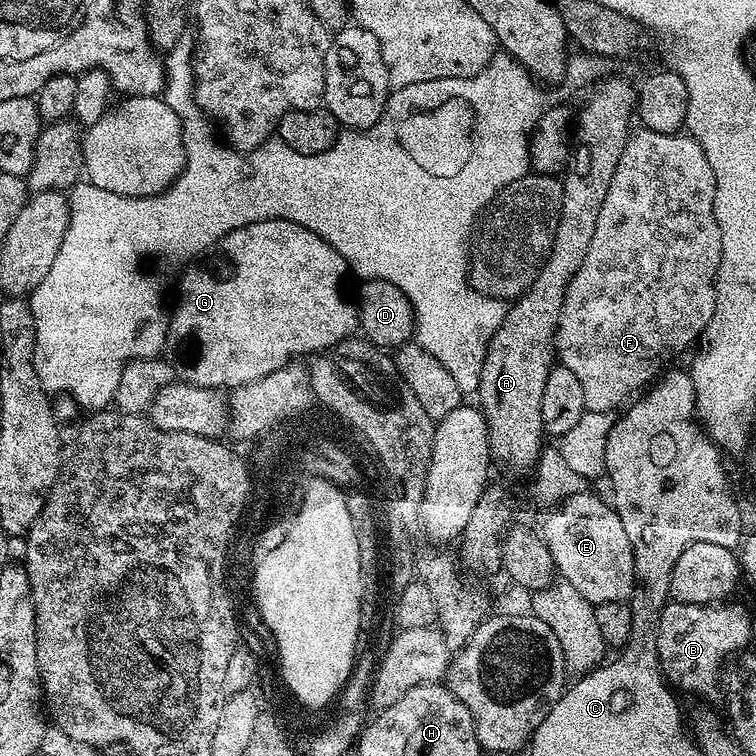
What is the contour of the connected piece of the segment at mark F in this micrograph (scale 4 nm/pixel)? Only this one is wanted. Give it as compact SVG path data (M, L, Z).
M643 126L637 129L637 132L635 129L629 135L626 146L622 150L622 158L618 158L618 170L614 170L614 178L610 178L610 190L606 194L606 202L602 202L602 211L598 213L598 226L594 230L594 238L590 238L590 250L586 250L586 262L582 262L578 274L574 274L566 290L562 302L560 328L556 331L555 355L562 367L577 376L578 382L582 385L584 407L589 413L608 412L616 407L619 409L629 397L639 393L645 386L651 385L661 375L660 367L671 356L678 355L691 340L699 341L705 335L716 305L716 275L722 258L722 234L718 230L718 222L714 214L714 194L716 193L714 170L702 146L698 146L698 142L691 136L658 134Z

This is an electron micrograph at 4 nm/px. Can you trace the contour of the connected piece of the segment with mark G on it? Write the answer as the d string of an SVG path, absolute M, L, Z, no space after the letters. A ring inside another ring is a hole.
M289 220L254 222L226 234L218 248L232 263L232 276L219 280L206 269L192 266L178 280L180 293L176 296L176 309L170 312L167 347L176 348L183 340L196 343L189 360L174 364L175 375L183 383L203 388L223 389L224 384L229 389L238 388L283 369L291 356L311 357L329 351L357 331L357 305L344 297L344 279L350 276L348 263L330 242L318 238L306 226ZM228 356L236 356L236 360L228 361ZM207 359L213 360L212 368L208 368Z

